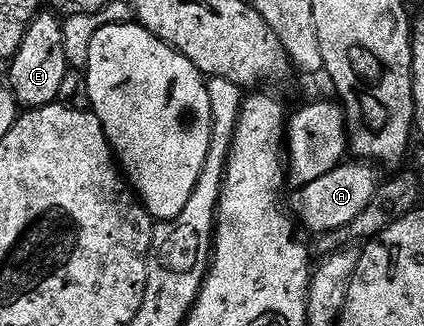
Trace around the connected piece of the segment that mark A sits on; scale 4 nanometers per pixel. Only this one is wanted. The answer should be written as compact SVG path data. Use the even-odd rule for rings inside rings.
M352 159L334 167L334 171L328 172L327 175L314 179L314 183L299 186L297 193L300 194L292 201L293 207L296 208L295 220L303 228L305 225L312 235L345 229L350 223L354 223L354 219L358 219L358 215L362 215L362 210L370 203L370 199L374 199L376 188L382 184L382 177L375 171L377 172L371 164Z

